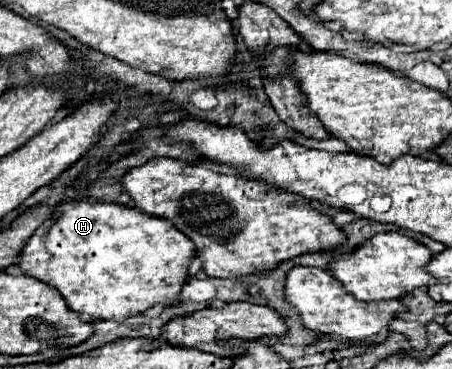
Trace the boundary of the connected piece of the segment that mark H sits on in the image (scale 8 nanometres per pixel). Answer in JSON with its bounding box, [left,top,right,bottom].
[19,202,197,322]

